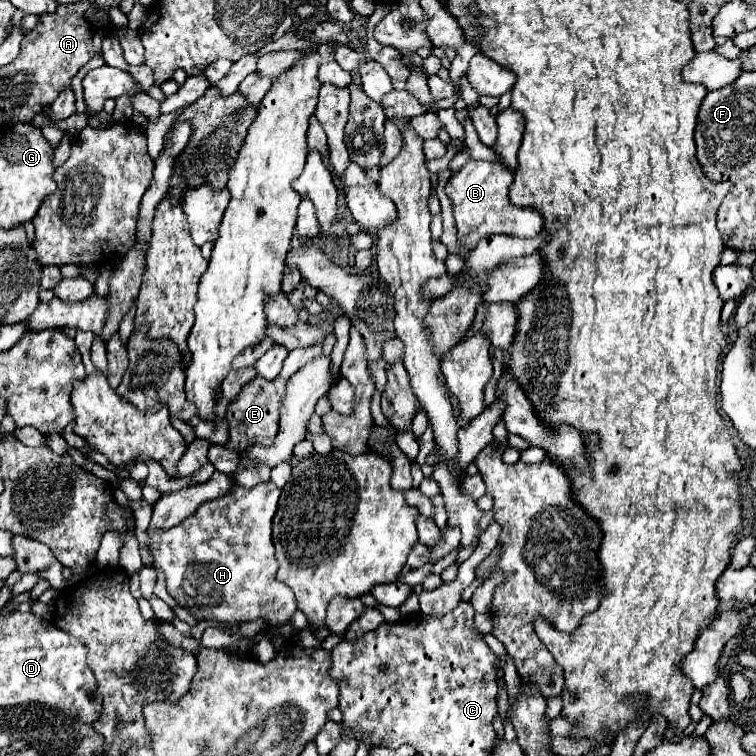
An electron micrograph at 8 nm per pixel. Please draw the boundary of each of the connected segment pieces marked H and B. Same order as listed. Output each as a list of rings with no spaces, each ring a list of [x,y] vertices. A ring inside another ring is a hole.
[[[273,482],[257,484],[247,490],[239,484],[233,484],[231,492],[201,504],[195,514],[185,518],[181,524],[171,530],[153,534],[151,554],[153,564],[159,572],[165,574],[167,592],[189,610],[197,620],[219,620],[219,622],[251,622],[265,620],[269,626],[283,626],[291,620],[297,610],[295,594],[287,584],[277,580],[277,558],[271,540],[271,522],[277,512],[279,488]]]
[[[469,160],[459,172],[455,172],[445,192],[453,204],[453,216],[457,224],[457,236],[461,244],[475,248],[477,242],[487,234],[515,234],[515,236],[537,236],[543,228],[543,216],[535,208],[517,208],[511,204],[507,192],[513,182],[513,172],[501,162]]]

